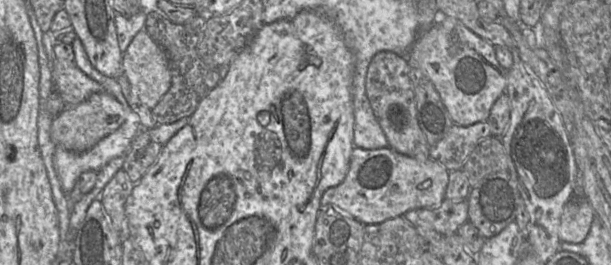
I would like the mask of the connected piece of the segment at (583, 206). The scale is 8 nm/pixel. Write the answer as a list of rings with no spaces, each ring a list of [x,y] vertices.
[[[583,195],[574,196],[567,203],[561,215],[558,231],[561,242],[583,242],[595,218],[595,212],[589,201]]]

